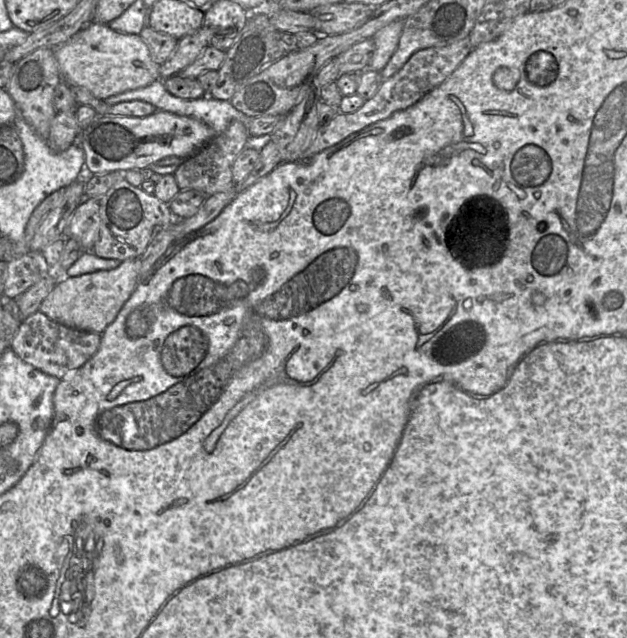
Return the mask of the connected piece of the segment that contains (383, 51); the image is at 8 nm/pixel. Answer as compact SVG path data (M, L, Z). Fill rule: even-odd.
M396 20L380 29L372 40L375 50L367 69L381 72L398 47L400 36L404 28L404 20Z

